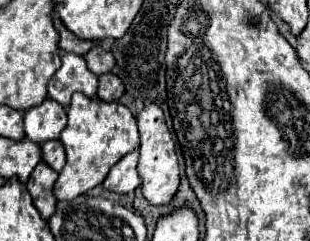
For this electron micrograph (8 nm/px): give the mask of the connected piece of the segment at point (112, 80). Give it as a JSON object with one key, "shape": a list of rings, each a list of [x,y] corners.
{"shape":[[[106,73],[104,77],[100,77],[96,97],[100,97],[106,103],[112,103],[112,101],[118,101],[122,97],[122,93],[124,93],[124,85],[116,75]]]}

